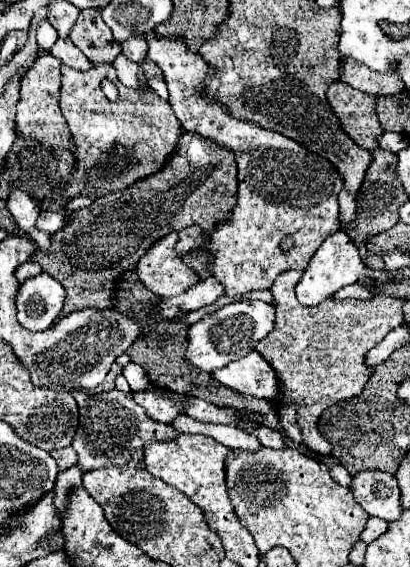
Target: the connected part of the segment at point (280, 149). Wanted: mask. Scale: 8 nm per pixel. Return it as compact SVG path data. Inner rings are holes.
M149 34L147 38L147 58L153 60L165 76L167 88L169 88L169 104L173 106L173 112L177 116L181 126L189 132L197 132L201 136L209 136L217 140L221 146L229 148L235 152L237 168L239 168L239 194L237 194L237 206L231 210L227 220L219 220L213 230L205 230L205 248L211 256L209 270L211 276L221 282L225 288L225 296L245 296L253 290L269 290L273 286L273 278L279 276L281 272L287 270L307 270L309 260L313 258L317 246L337 232L341 228L339 220L339 206L337 206L337 196L343 190L343 178L339 176L337 168L325 160L323 156L317 156L313 152L307 154L307 148L301 146L299 142L263 130L261 126L257 128L251 122L241 122L231 116L227 116L225 108L217 102L211 102L203 96L203 82L211 74L211 68L199 58L199 54L191 52L189 46L185 44L185 38L159 38L155 34ZM283 238L291 238L293 246L289 250L283 250Z

